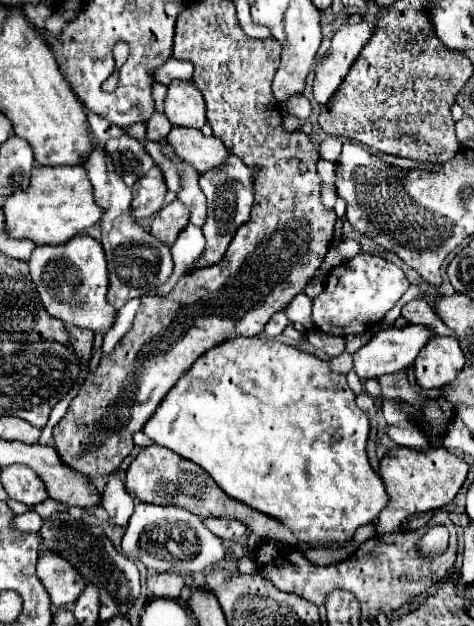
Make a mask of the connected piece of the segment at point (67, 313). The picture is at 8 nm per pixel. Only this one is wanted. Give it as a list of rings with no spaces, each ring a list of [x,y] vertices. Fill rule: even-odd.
[[[77,234],[75,238],[69,238],[63,246],[37,246],[29,258],[29,270],[41,302],[51,316],[71,326],[89,328],[103,334],[113,326],[115,310],[105,298],[109,286],[107,262],[103,248],[95,238]]]

